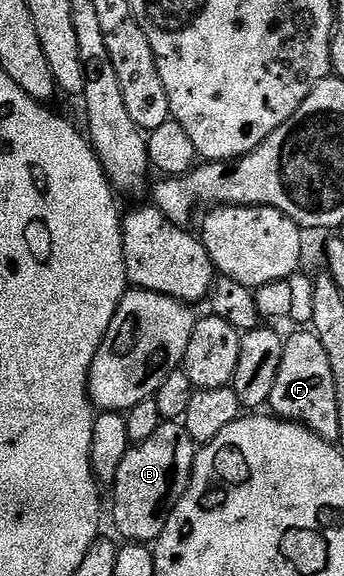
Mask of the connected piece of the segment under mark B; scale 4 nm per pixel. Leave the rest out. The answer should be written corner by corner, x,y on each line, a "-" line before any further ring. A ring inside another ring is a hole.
163,422
152,438
126,451
124,462
120,462
120,470
112,485
114,528
123,536
123,541
147,546
157,541
171,510
176,502
180,502
184,490
188,490
195,455
195,442
182,422

